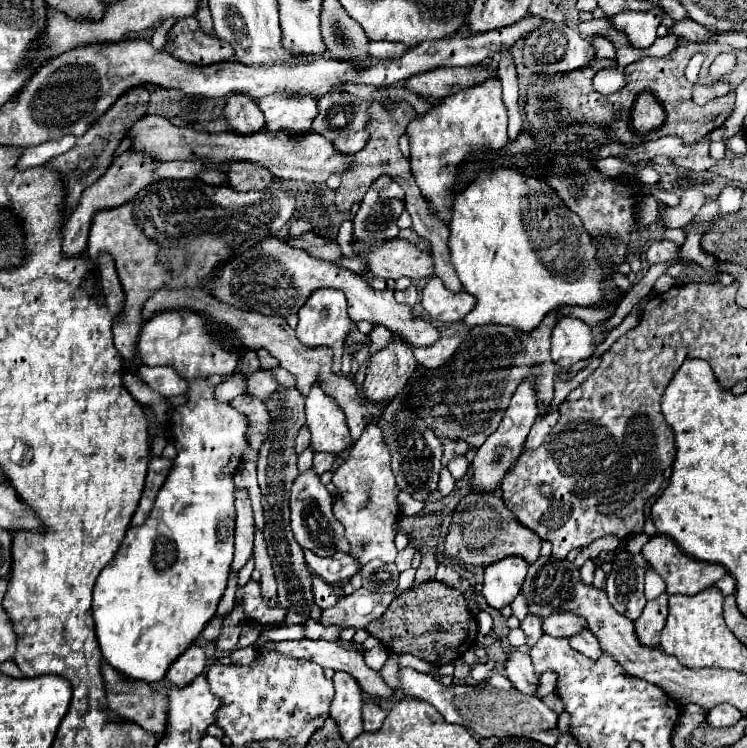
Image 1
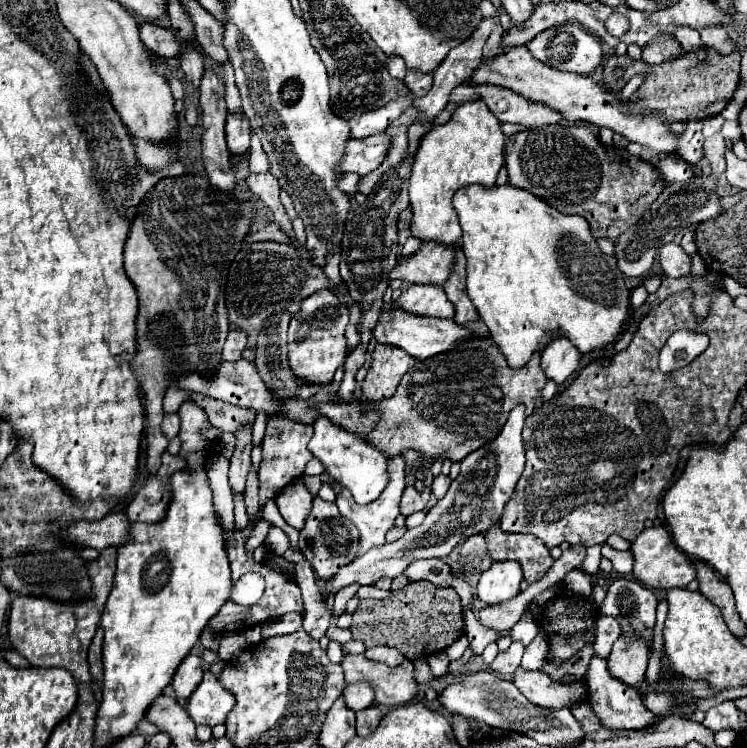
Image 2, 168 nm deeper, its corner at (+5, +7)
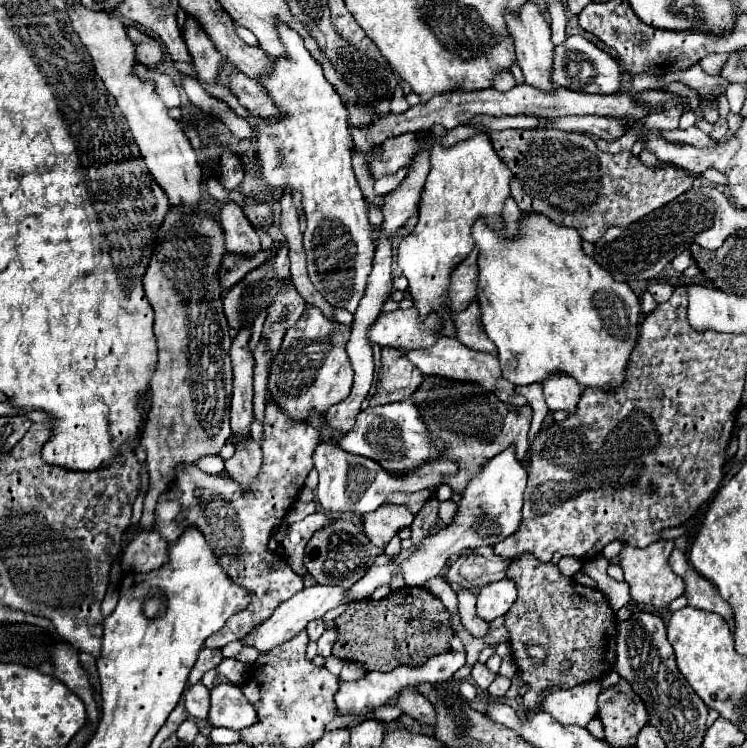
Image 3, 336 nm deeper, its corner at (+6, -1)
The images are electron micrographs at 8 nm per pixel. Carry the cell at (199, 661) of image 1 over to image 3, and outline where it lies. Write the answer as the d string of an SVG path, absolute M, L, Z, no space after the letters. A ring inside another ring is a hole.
M198 682L192 688L188 688L184 692L184 700L186 700L186 708L188 708L188 712L190 712L192 718L196 718L196 720L208 720L210 690L204 688L202 682Z

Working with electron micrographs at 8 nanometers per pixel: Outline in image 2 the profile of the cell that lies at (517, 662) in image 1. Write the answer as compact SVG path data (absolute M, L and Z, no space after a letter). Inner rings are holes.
M521 666L513 672L513 684L519 688L529 702L543 708L563 708L585 698L585 686L579 682L557 684L541 670L523 670Z

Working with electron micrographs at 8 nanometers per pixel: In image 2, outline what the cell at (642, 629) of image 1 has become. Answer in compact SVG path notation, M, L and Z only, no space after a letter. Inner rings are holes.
M621 634L619 640L613 644L611 656L607 658L611 674L615 674L615 678L627 682L633 688L643 682L647 662L649 662L647 642L637 634Z

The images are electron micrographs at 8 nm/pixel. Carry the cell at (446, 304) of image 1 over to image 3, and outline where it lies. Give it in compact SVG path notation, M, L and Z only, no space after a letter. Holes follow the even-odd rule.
M398 308L390 314L380 314L380 318L376 318L376 322L372 324L368 338L380 348L424 350L438 340L438 334L434 334L430 328L432 324L426 324L426 328L418 324L416 308Z

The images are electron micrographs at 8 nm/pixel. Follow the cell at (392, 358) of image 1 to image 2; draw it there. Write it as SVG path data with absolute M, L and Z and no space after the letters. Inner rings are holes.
M377 344L371 356L373 360L363 380L363 398L389 398L395 392L399 378L415 364L415 358L411 358L405 350L387 344Z

